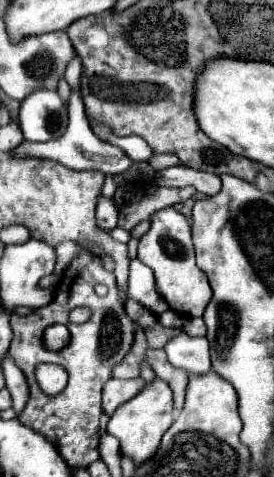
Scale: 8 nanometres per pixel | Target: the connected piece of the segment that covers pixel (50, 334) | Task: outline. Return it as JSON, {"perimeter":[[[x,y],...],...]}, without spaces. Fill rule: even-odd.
{"perimeter":[[[53,324],[45,330],[45,336],[43,336],[43,342],[49,350],[61,350],[63,346],[67,346],[69,342],[69,330],[67,326],[63,324]]]}

